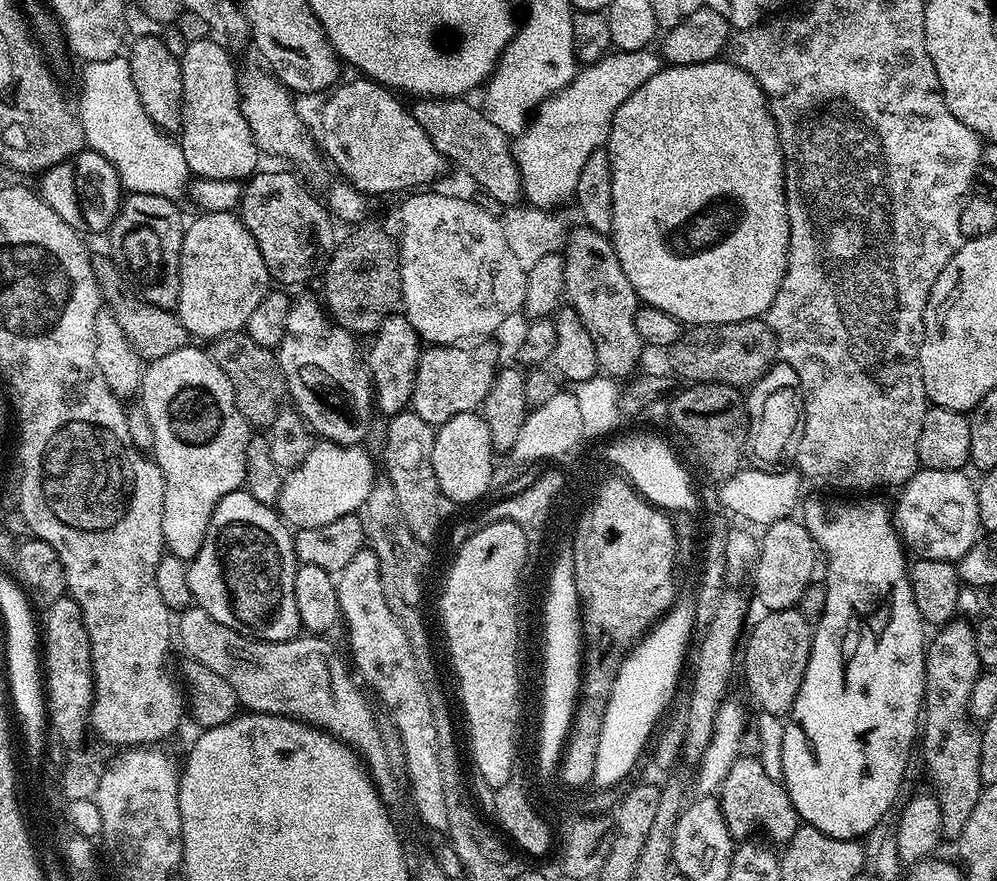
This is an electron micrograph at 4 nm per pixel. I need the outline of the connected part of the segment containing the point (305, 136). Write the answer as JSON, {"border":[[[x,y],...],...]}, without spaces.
{"border":[[[271,71],[248,72],[239,77],[240,109],[252,131],[256,147],[265,157],[285,156],[296,164],[312,164],[318,156],[318,144],[310,133],[304,129],[304,120],[296,109],[293,93]]]}

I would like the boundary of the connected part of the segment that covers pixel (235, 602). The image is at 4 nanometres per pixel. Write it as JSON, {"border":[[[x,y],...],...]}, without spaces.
{"border":[[[246,490],[226,494],[226,498],[218,502],[200,552],[187,565],[193,601],[204,608],[214,622],[230,626],[230,630],[253,640],[266,642],[286,642],[301,635],[298,605],[294,603],[297,567],[296,542],[289,525],[273,505],[258,502],[258,498]]]}

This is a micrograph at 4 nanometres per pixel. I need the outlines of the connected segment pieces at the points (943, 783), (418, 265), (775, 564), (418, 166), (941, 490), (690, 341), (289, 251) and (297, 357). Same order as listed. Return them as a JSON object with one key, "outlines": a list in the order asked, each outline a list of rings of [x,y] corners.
{"outlines":[[[[953,618],[939,629],[936,637],[929,639],[924,654],[924,702],[922,705],[922,744],[924,740],[924,768],[928,771],[931,791],[940,807],[940,826],[945,837],[959,837],[974,802],[978,802],[980,782],[980,734],[977,725],[968,714],[970,690],[981,674],[980,659],[974,646],[975,627],[961,618]]],[[[420,190],[415,194],[409,195],[408,198],[409,200],[400,208],[400,236],[398,232],[400,299],[402,301],[403,315],[407,316],[408,321],[412,323],[414,330],[420,335],[421,341],[427,342],[432,346],[460,346],[465,342],[475,341],[477,338],[491,337],[496,333],[502,322],[506,321],[506,318],[523,309],[528,276],[526,269],[515,258],[514,251],[510,250],[510,245],[506,242],[499,219],[491,216],[486,210],[482,210],[482,206],[476,200],[463,200],[453,196],[443,196],[435,190]]],[[[787,518],[775,521],[765,527],[758,540],[755,556],[756,600],[764,612],[781,612],[787,608],[796,608],[808,584],[813,583],[816,572],[818,549],[816,539],[810,534],[803,519]]],[[[345,79],[339,86],[333,87],[327,97],[329,100],[325,102],[324,109],[320,112],[318,140],[322,145],[323,155],[325,152],[332,159],[333,166],[340,171],[339,175],[355,186],[357,193],[360,194],[369,192],[372,196],[384,196],[387,192],[407,193],[421,186],[435,185],[436,181],[445,175],[445,156],[435,148],[434,142],[412,117],[406,104],[404,108],[403,102],[400,101],[403,99],[395,91],[385,88],[383,84],[377,84],[375,80],[355,79],[348,81]]],[[[920,468],[917,469],[915,475],[907,481],[905,485],[901,487],[901,492],[898,498],[898,504],[894,506],[894,523],[897,527],[897,531],[900,533],[901,541],[909,548],[909,551],[914,553],[919,559],[934,560],[934,561],[953,561],[958,562],[961,557],[968,553],[969,549],[976,544],[981,535],[980,519],[978,518],[978,500],[975,483],[971,481],[966,475],[965,471],[956,469],[954,471],[946,470],[934,470],[933,468]]],[[[757,318],[733,324],[702,324],[689,327],[678,338],[678,342],[672,344],[670,355],[672,355],[673,370],[684,379],[684,382],[729,384],[731,388],[744,390],[759,382],[767,372],[771,372],[772,365],[778,360],[778,349],[776,336],[770,330],[767,319]]],[[[257,171],[244,184],[244,193],[240,199],[238,215],[240,221],[254,234],[254,242],[258,242],[258,250],[262,250],[262,258],[266,262],[266,270],[277,285],[304,284],[323,273],[330,255],[328,244],[328,220],[330,212],[323,203],[320,204],[312,197],[312,192],[292,172],[263,172]]],[[[312,296],[295,297],[286,318],[286,334],[278,349],[281,372],[287,384],[287,395],[309,429],[329,444],[360,446],[368,436],[368,423],[374,416],[374,389],[365,357],[356,349],[357,337],[341,328],[328,315],[323,303]]]]}

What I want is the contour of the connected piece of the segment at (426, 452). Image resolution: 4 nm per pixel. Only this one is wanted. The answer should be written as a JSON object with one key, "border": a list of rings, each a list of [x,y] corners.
{"border":[[[411,410],[389,417],[387,424],[384,444],[385,475],[394,487],[396,499],[410,532],[419,543],[426,544],[440,528],[444,506],[437,474],[434,473],[435,427]]]}

